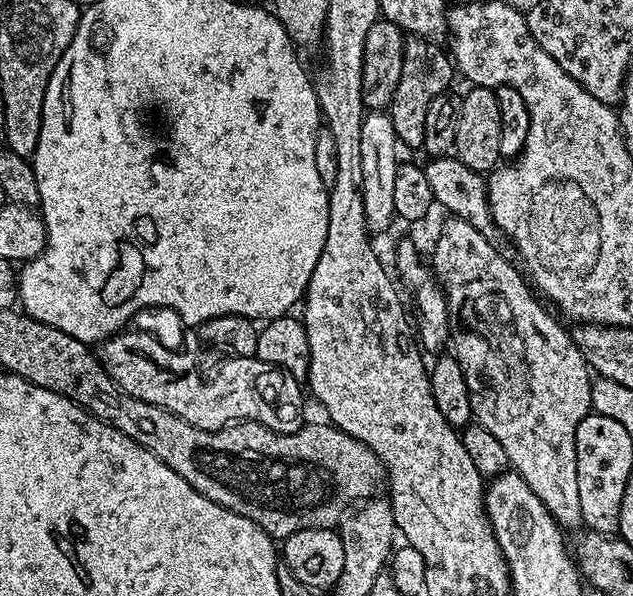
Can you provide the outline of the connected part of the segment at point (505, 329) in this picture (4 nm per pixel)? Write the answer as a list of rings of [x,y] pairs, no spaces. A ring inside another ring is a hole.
[[[452,216],[446,217],[446,219],[439,228],[439,237],[435,240],[435,249],[431,252],[431,260],[429,256],[429,264],[433,269],[433,275],[439,287],[443,289],[443,295],[447,298],[447,315],[450,323],[453,325],[453,344],[455,340],[453,355],[458,360],[461,370],[465,374],[465,382],[469,386],[471,411],[474,419],[482,428],[489,430],[489,434],[493,434],[493,438],[497,438],[497,442],[501,442],[501,446],[507,455],[508,465],[518,472],[521,478],[525,478],[529,490],[533,490],[533,494],[537,494],[537,498],[541,498],[545,510],[549,510],[551,517],[559,523],[559,527],[564,530],[570,530],[570,528],[577,526],[580,527],[583,524],[583,515],[581,514],[581,497],[577,491],[577,442],[575,439],[577,438],[577,426],[592,411],[591,383],[593,381],[593,373],[588,368],[587,360],[581,354],[581,350],[573,342],[570,331],[566,327],[563,329],[535,301],[536,293],[533,291],[532,285],[525,279],[524,273],[518,267],[515,269],[498,252],[500,249],[496,245],[490,244],[478,230],[470,226],[469,222]]]

